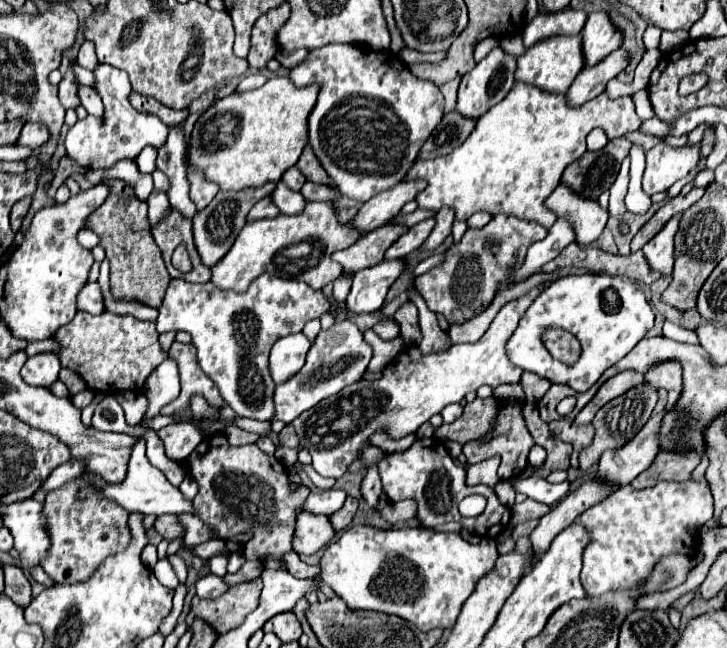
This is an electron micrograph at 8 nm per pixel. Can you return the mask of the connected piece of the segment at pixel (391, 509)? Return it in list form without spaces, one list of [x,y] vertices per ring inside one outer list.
[[[412,499],[401,500],[401,502],[389,502],[385,508],[379,510],[381,518],[389,524],[397,524],[397,522],[405,522],[409,518],[415,516],[415,501]]]

